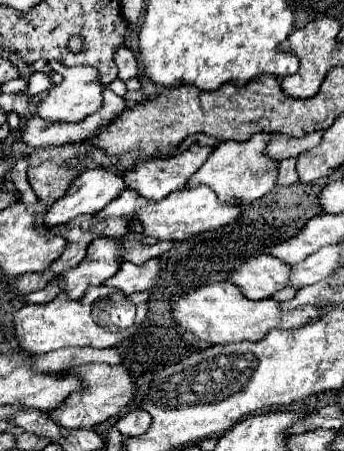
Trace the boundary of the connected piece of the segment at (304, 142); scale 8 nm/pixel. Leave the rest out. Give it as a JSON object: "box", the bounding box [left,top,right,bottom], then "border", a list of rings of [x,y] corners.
{"box":[264,131,322,161],"border":[[[322,131],[308,133],[300,139],[292,139],[292,137],[286,137],[286,135],[284,137],[272,135],[270,143],[264,149],[264,155],[274,159],[274,161],[282,161],[282,159],[288,159],[288,157],[298,157],[302,151],[312,149],[316,143],[320,143],[320,137],[322,137]]]}

